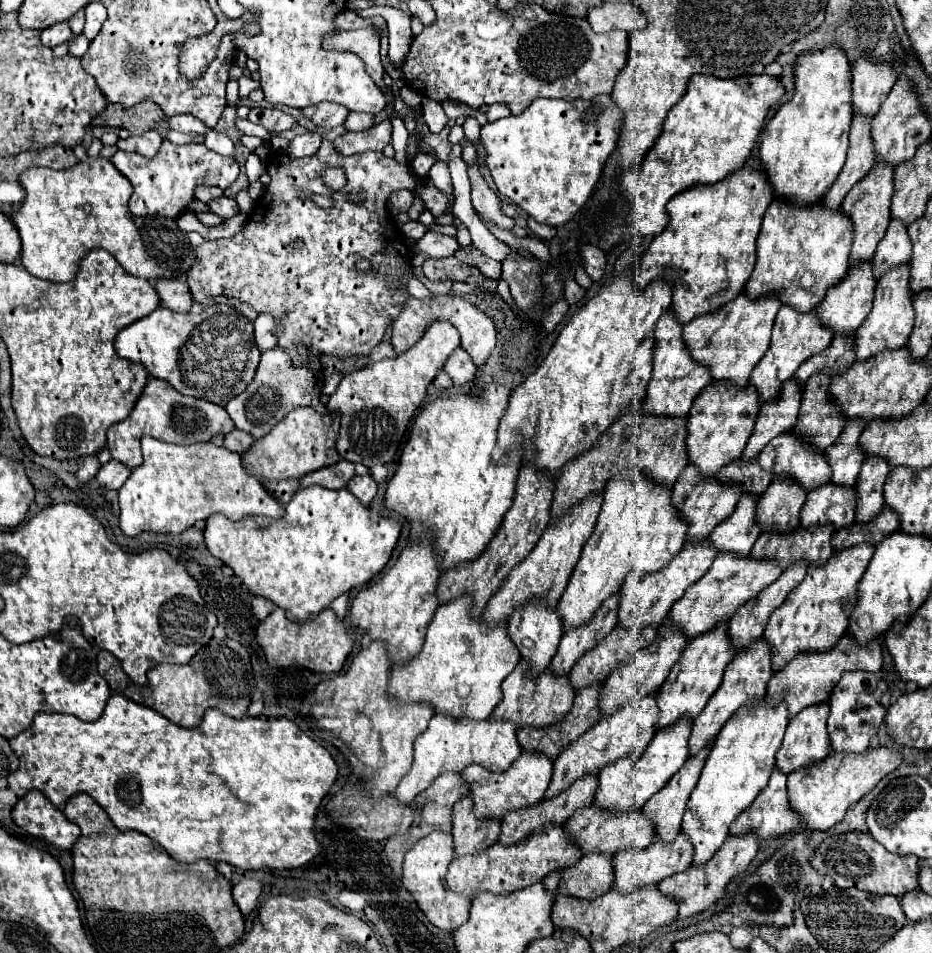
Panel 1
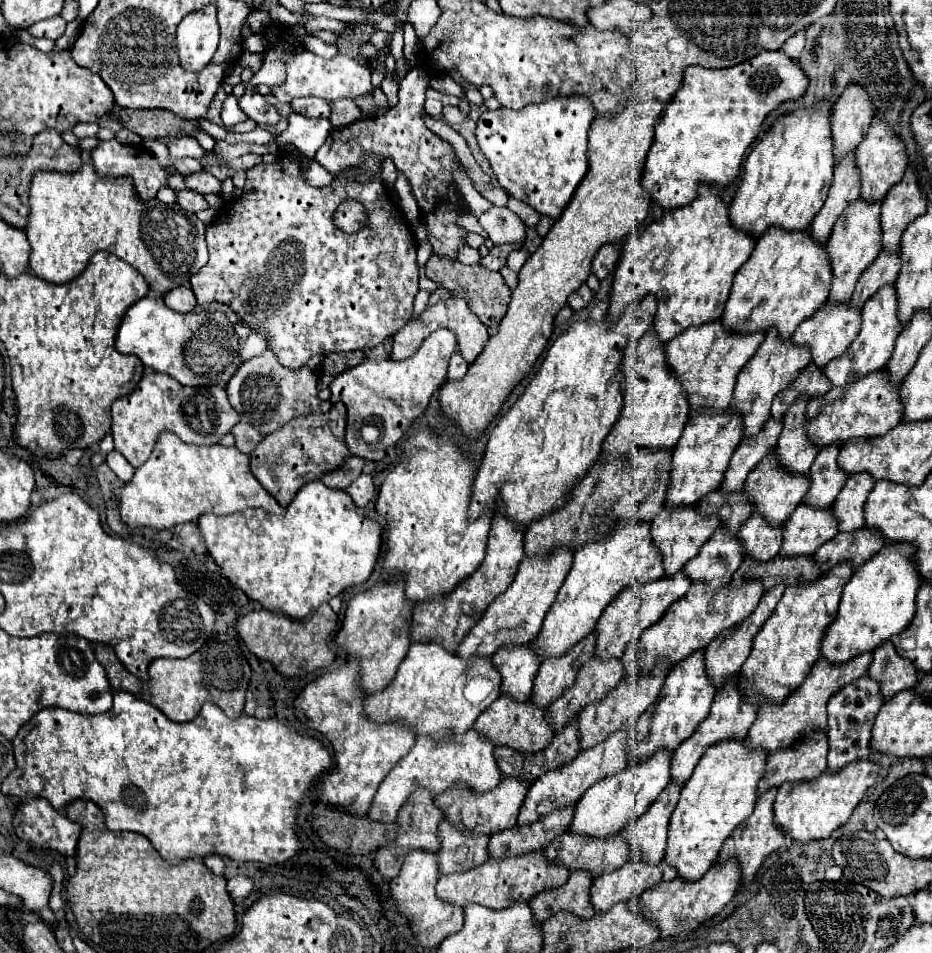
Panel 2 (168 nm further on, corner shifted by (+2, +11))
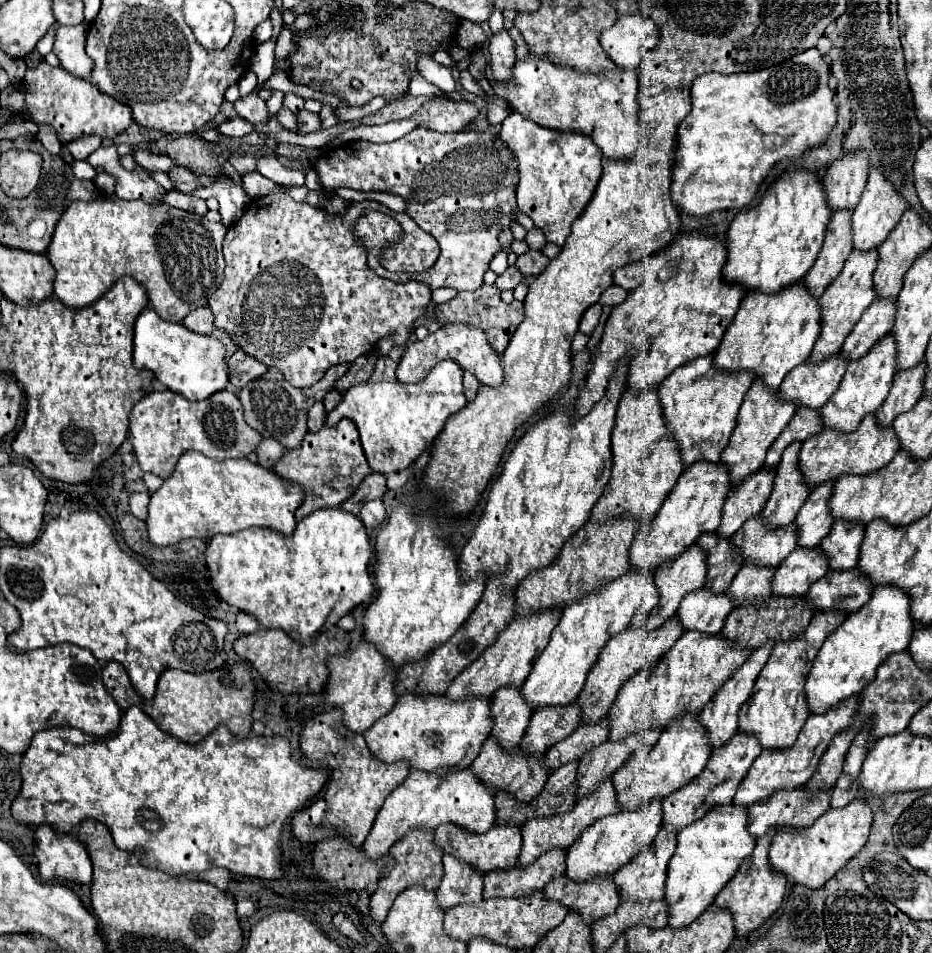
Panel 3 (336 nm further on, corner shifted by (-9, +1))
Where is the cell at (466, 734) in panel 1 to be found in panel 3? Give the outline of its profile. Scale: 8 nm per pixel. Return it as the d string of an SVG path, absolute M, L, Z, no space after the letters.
M464 768L460 772L454 772L452 776L438 776L430 772L410 772L404 784L400 784L384 802L382 810L376 816L374 828L370 830L364 852L368 858L380 858L384 856L390 846L398 840L402 840L408 830L436 830L440 824L454 824L464 828L466 832L482 834L488 832L494 824L494 796L492 790L486 788L472 772L470 768Z

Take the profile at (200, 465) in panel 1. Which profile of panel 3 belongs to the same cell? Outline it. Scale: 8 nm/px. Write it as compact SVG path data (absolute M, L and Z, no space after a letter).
M184 452L174 474L150 496L148 534L156 546L170 546L186 538L210 540L214 534L232 534L250 526L272 528L290 536L296 528L294 512L302 504L302 488L282 480L272 470L250 460L210 460L200 452Z

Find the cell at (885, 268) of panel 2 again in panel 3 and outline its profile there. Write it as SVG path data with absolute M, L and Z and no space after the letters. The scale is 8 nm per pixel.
M874 300L848 334L840 354L848 362L862 358L878 340L882 340L892 330L894 308L896 300Z

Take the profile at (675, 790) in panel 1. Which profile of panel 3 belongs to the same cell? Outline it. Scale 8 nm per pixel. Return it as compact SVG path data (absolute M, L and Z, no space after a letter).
M658 832L658 836L654 838L654 842L646 848L642 848L632 862L628 862L622 870L618 870L614 874L614 884L618 888L620 900L662 900L664 898L664 882L666 882L666 866L668 860L674 856L676 850L676 836L670 832Z

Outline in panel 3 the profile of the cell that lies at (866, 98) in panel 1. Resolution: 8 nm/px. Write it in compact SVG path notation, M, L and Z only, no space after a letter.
M854 152L842 160L836 160L822 176L824 198L832 212L852 210L864 192L868 180L868 154Z

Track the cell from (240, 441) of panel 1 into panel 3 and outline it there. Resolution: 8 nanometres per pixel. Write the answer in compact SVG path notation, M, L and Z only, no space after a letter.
M264 438L256 450L258 454L258 464L262 468L274 468L274 464L286 454L286 448L282 444L278 444L278 440L270 440Z

